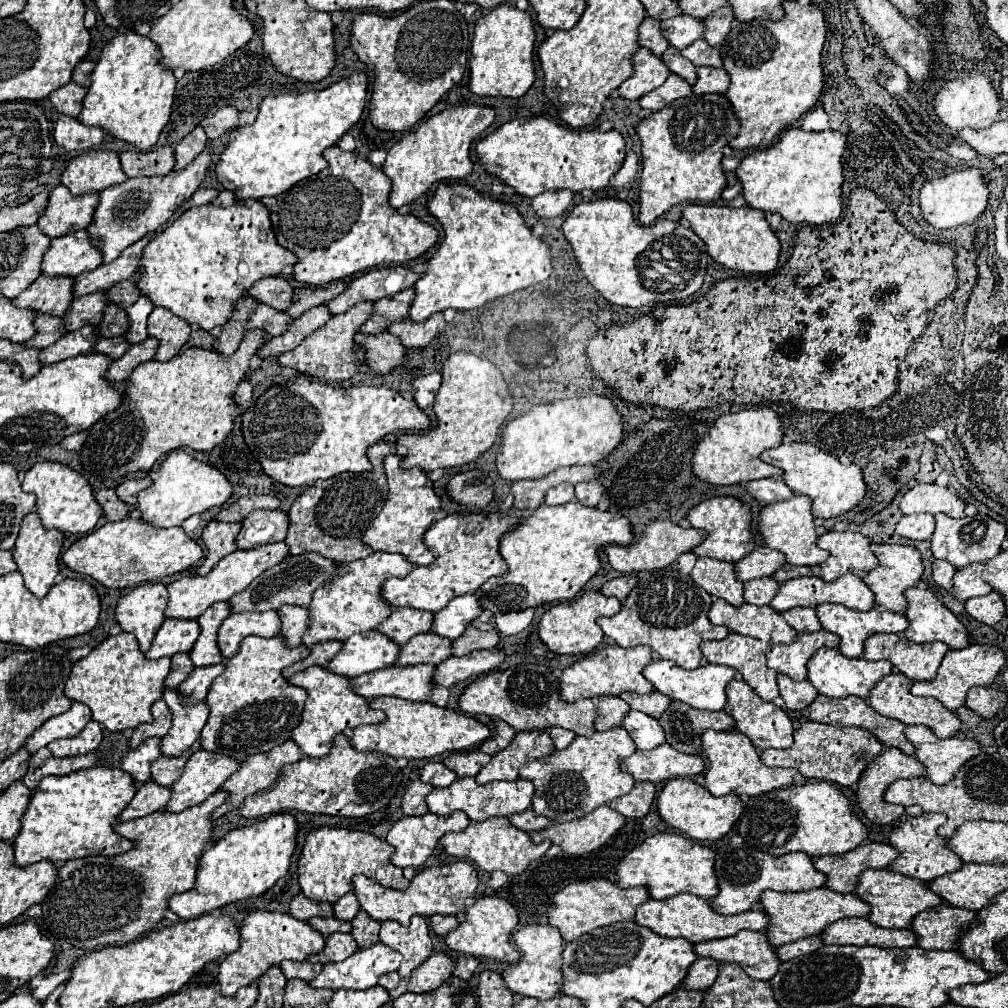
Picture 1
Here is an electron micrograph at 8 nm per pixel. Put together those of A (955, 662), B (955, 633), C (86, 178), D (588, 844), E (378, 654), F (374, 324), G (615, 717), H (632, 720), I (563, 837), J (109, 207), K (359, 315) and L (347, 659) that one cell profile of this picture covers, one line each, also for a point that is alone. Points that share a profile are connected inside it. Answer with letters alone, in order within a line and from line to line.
A
B
C
D I
E L
F
G
H
J
K

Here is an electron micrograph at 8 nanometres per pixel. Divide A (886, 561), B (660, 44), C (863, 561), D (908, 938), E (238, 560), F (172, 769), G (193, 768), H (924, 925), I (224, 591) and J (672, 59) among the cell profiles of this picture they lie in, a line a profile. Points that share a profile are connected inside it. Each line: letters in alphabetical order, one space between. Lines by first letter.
A
B
C
D
E I
F
G
H
J

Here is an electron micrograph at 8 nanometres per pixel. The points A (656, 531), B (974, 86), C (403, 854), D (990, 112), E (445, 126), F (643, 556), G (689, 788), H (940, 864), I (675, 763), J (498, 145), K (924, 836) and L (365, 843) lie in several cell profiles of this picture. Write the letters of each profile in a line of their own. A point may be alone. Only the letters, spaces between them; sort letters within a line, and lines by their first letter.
A F
B D
C
E
G
H K
I
J
L

